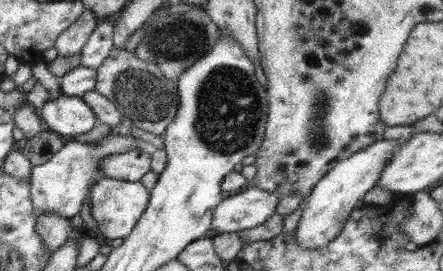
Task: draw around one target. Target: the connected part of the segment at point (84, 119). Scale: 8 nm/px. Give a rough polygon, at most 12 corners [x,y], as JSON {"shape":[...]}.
{"shape":[[65,94],[38,113],[45,128],[76,137],[98,123],[82,98]]}

